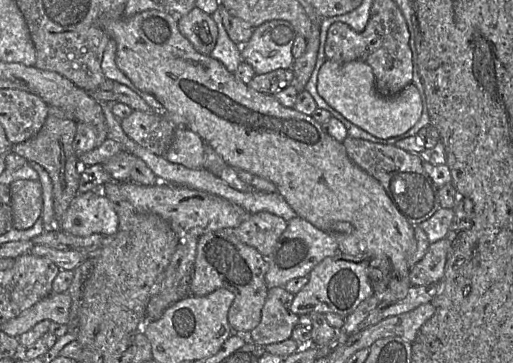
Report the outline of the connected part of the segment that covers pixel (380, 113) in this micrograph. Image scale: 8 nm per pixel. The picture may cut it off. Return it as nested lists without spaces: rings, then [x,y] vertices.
[[[326,59],[318,75],[317,91],[349,122],[380,139],[406,133],[419,121],[422,114],[420,93],[413,83],[393,97],[383,97],[375,89],[372,68],[363,61],[339,63]]]

